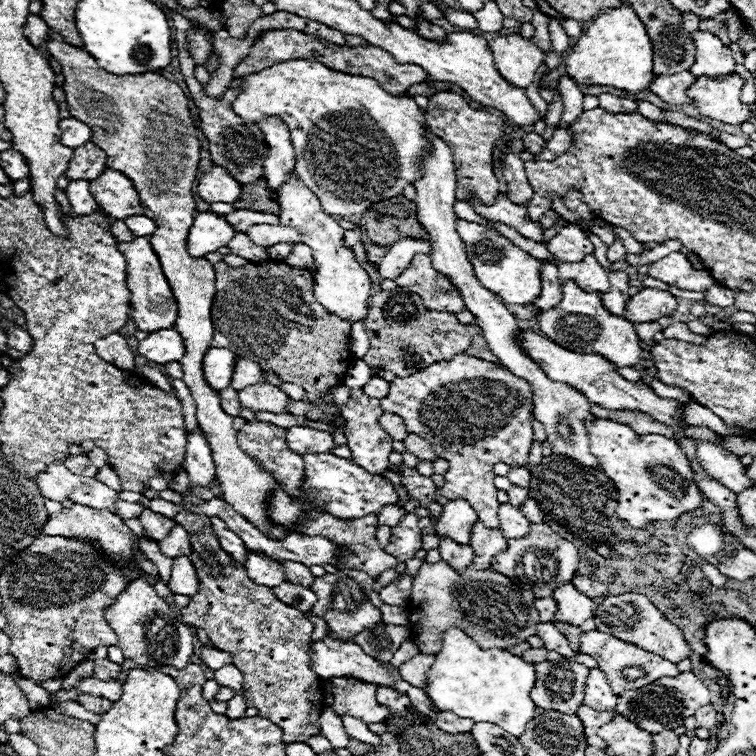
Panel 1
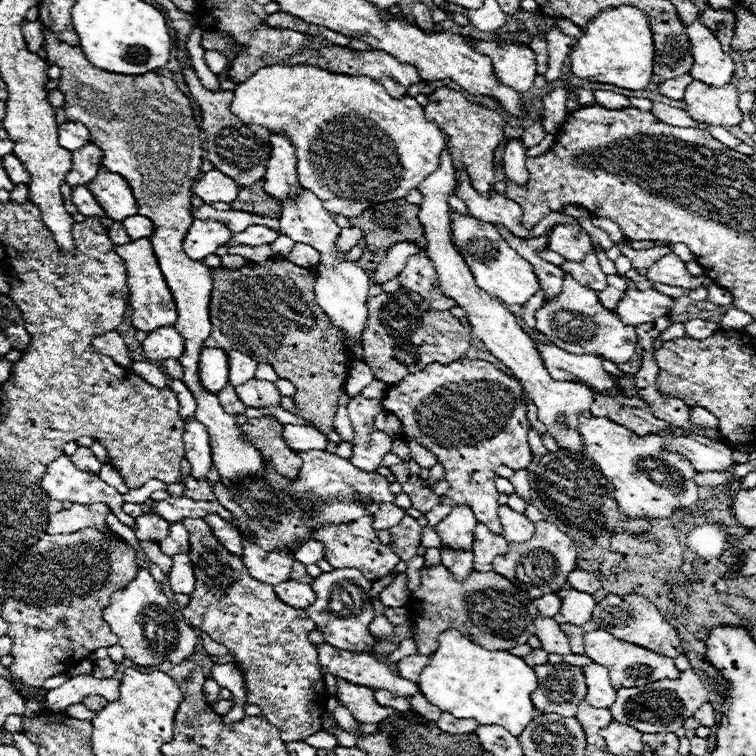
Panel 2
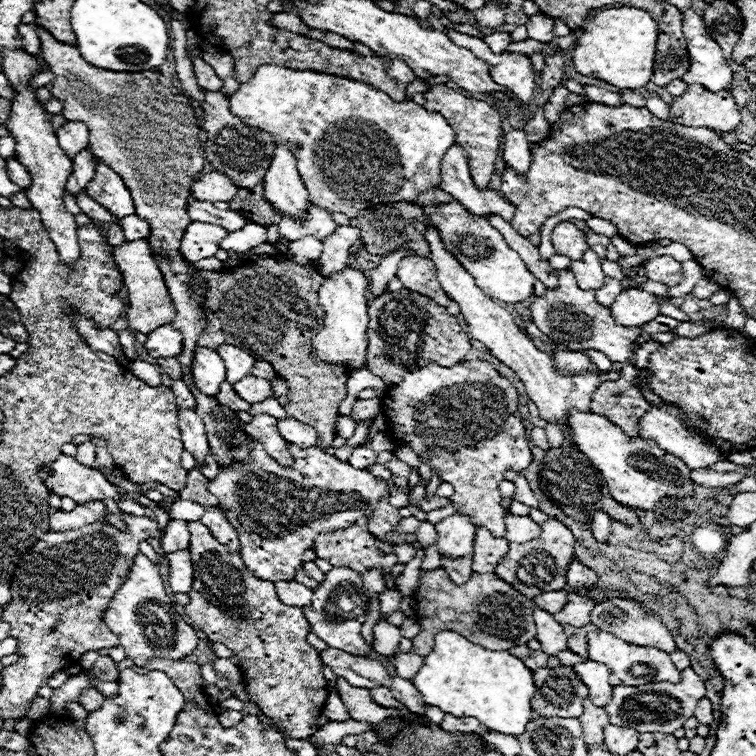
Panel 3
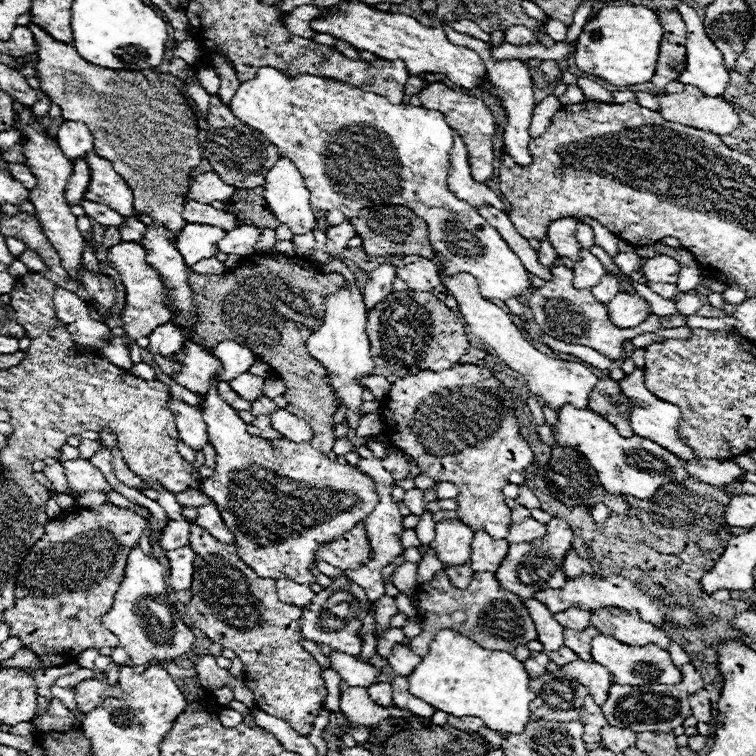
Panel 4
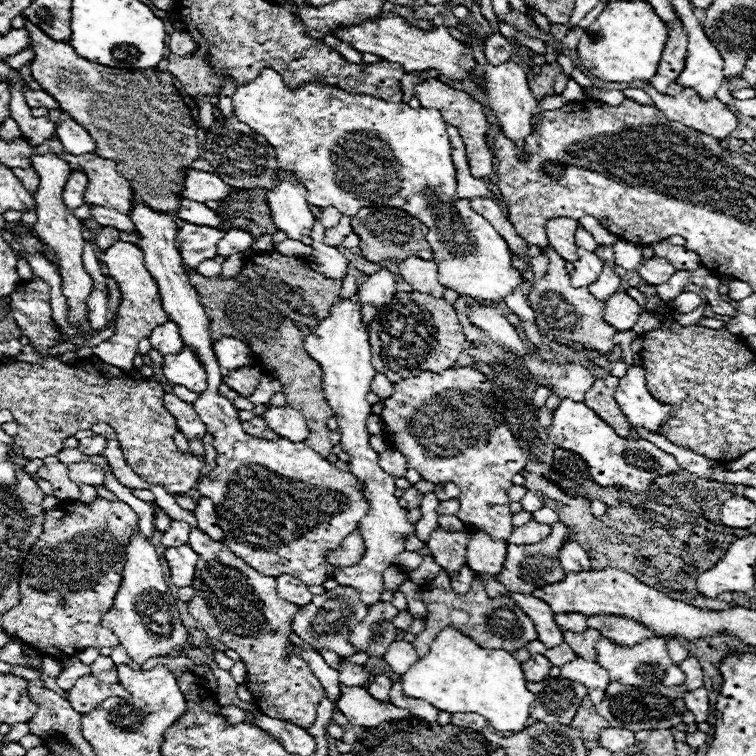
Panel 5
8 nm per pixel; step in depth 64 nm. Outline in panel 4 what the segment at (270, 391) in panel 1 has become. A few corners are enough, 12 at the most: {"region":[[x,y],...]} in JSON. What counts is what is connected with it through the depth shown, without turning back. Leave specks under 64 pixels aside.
{"region":[[244,372],[228,382],[244,400],[262,396],[264,378]]}

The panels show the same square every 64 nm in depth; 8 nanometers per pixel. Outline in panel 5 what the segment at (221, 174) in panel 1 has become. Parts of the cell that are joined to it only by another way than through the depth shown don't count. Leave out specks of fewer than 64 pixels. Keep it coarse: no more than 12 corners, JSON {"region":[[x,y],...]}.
{"region":[[188,168],[182,196],[222,200],[230,186],[216,174]]}

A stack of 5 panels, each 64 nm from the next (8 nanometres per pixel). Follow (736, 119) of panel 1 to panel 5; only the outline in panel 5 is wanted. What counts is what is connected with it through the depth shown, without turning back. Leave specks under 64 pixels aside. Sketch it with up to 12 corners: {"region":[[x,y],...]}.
{"region":[[692,88],[666,96],[642,90],[668,120],[728,138],[736,116],[718,98],[704,102]]}

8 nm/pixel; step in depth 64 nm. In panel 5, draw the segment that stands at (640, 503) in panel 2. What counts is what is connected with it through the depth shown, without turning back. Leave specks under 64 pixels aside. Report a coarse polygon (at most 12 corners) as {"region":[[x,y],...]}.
{"region":[[562,400],[550,440],[582,456],[600,486],[644,492],[680,466],[620,438],[584,402]]}

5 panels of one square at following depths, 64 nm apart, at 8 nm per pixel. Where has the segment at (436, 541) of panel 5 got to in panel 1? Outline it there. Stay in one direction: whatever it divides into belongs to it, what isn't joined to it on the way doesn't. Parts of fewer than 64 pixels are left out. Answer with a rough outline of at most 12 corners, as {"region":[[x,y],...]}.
{"region":[[452,500],[436,534],[468,544],[478,516],[466,500]]}

